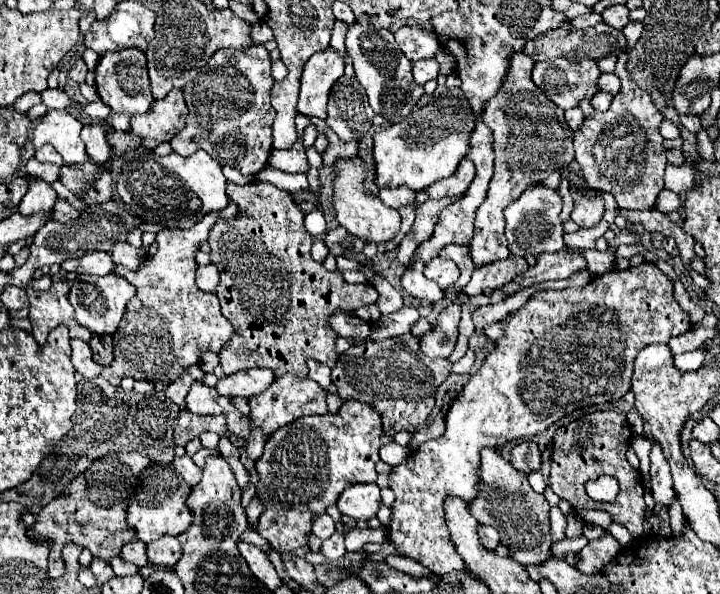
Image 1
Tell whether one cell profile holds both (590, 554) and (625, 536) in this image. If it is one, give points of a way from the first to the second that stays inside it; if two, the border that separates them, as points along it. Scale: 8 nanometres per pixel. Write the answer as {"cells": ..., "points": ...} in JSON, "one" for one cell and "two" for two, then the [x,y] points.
{"cells":"two","points":[[606,532],[609,535],[612,535],[613,539],[616,539],[621,544],[622,548]]}

